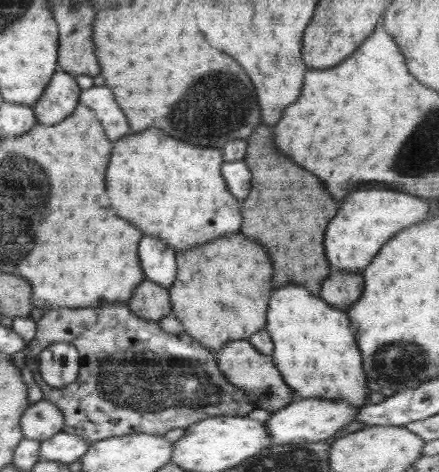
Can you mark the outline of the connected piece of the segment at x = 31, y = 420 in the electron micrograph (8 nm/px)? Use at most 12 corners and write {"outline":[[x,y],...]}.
{"outline":[[42,399],[29,405],[19,425],[41,442],[62,431],[63,413]]}

